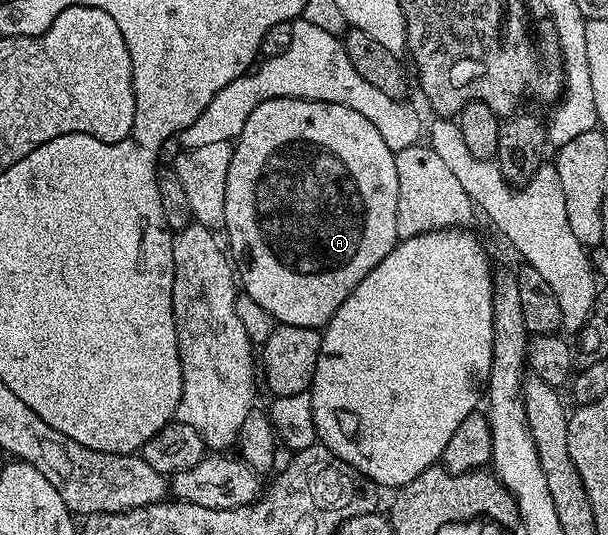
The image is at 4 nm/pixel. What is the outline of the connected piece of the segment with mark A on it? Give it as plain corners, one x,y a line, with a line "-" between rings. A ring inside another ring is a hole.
274,97
265,103
261,103
257,107
257,111
253,111
253,115
249,115
249,119
245,119
245,127
241,127
241,135
236,137
233,142
233,159
229,163
229,179
225,183
225,234
227,233
226,244
235,248
235,253
239,256
239,265
237,261
237,277
241,282
241,289
246,296
253,299
253,303
261,303
261,307
265,307
265,311
269,311
269,315
276,323
281,325
292,325
293,327
309,327
310,329
319,329
327,324
337,311
337,307
341,307
341,303
345,303
345,299
349,299
349,295
353,291
353,287
357,287
357,283
361,283
361,279
365,279
365,275
369,275
369,271
373,271
373,267
377,267
377,263
381,263
381,259
385,259
385,255
389,255
389,251
393,251
393,247
400,240
397,235
397,163
395,162
395,153
385,145
381,134
373,127
373,123
369,123
369,119
365,119
365,115
361,115
357,111
353,111
353,107
345,107
337,103
325,103
324,101
306,101
305,99
293,99
292,97

